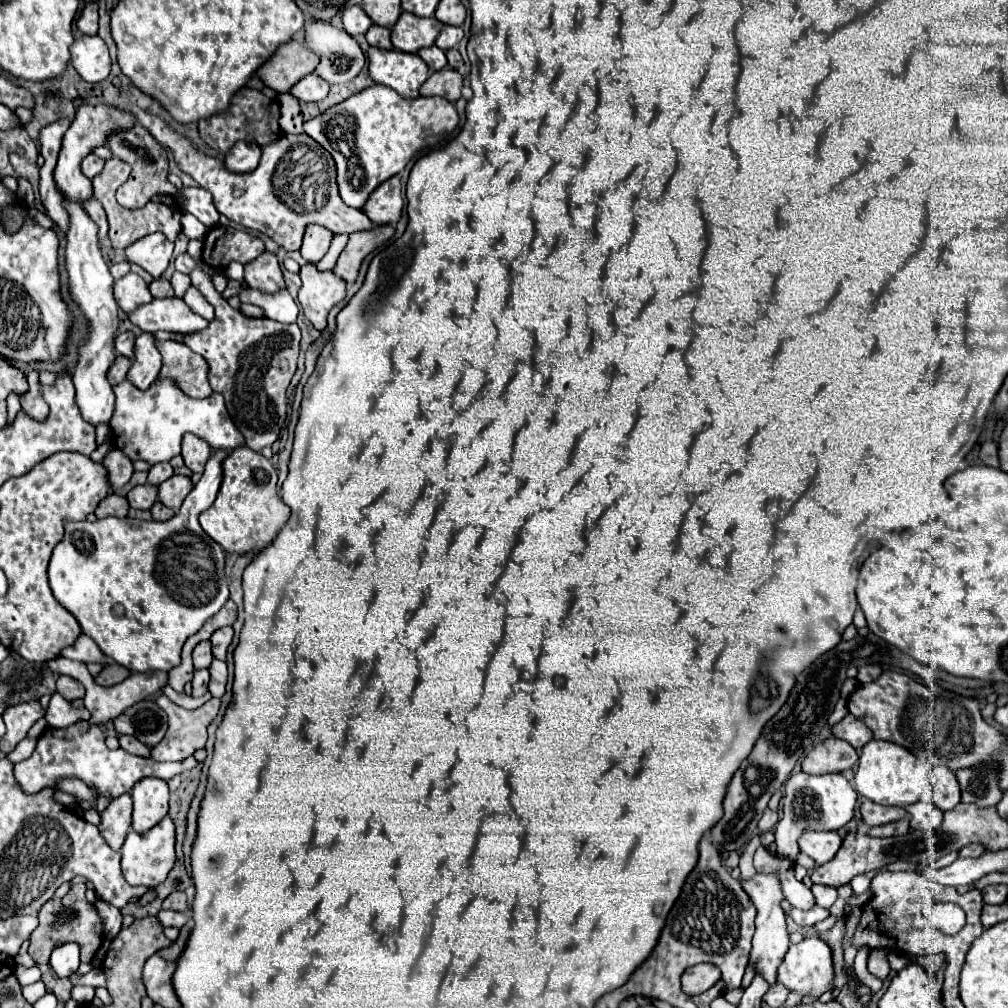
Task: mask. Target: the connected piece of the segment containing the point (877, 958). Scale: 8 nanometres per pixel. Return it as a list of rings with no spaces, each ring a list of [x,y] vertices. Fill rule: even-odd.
[[[873,950],[873,952],[869,954],[869,966],[867,966],[867,968],[869,968],[869,972],[871,972],[873,976],[885,980],[887,974],[889,974],[889,962],[887,962],[887,958],[885,958],[885,952],[883,952],[883,950]]]

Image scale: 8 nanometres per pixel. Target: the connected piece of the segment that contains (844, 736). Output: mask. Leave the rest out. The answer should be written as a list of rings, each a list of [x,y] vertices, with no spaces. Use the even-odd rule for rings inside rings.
[[[847,714],[839,724],[833,726],[833,736],[841,738],[841,740],[847,740],[857,750],[861,750],[873,738],[873,734],[865,726],[865,722],[857,720],[853,714]]]

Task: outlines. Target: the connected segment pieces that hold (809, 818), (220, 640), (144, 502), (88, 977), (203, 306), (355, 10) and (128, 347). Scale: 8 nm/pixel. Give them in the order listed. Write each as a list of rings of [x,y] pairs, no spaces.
[[[805,772],[793,774],[785,784],[785,798],[783,798],[783,818],[775,826],[775,844],[777,854],[791,862],[799,856],[799,836],[807,830],[839,830],[851,818],[855,810],[857,794],[851,784],[843,778],[843,774],[823,774],[811,776]]]
[[[225,626],[225,628],[215,630],[213,636],[209,638],[211,644],[213,644],[213,656],[215,656],[217,660],[225,660],[227,646],[231,644],[231,638],[233,638],[233,628],[231,628],[231,626]]]
[[[141,484],[141,486],[135,486],[129,494],[127,494],[127,500],[131,504],[131,508],[141,508],[141,510],[149,510],[153,506],[153,502],[157,500],[157,486],[153,484]]]
[[[92,969],[85,975],[73,973],[69,980],[73,985],[89,985],[93,987],[106,987],[106,978],[101,969]]]
[[[191,286],[191,288],[185,292],[183,299],[193,312],[209,320],[209,322],[213,320],[214,307],[206,300],[201,292],[197,292],[195,286]]]
[[[349,6],[343,12],[343,26],[351,36],[357,36],[365,34],[373,26],[373,20],[369,20],[369,16],[363,12],[361,6]]]
[[[121,332],[115,340],[117,354],[123,354],[129,360],[133,360],[133,348],[135,348],[135,334],[133,332]]]

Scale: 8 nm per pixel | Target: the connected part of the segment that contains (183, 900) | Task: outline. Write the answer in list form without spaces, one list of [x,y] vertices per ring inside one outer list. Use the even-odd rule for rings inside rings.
[[[181,890],[171,892],[163,900],[163,908],[171,908],[171,910],[177,910],[177,912],[185,912],[187,910],[187,896],[185,896],[185,892],[181,892]]]

